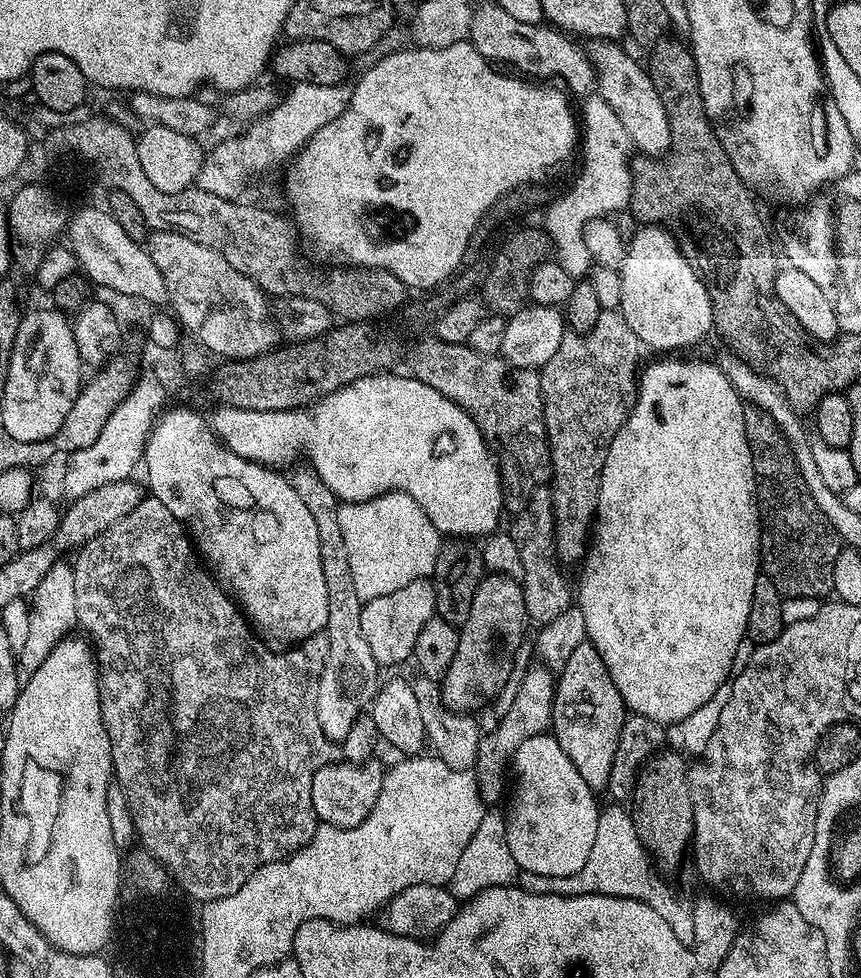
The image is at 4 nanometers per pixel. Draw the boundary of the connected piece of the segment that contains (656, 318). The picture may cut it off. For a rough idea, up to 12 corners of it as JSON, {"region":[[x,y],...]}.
{"region":[[640,226],[618,311],[645,349],[713,331],[710,294],[666,228]]}

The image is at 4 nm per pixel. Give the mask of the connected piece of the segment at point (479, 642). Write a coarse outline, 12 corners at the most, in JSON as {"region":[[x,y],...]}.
{"region":[[488,574],[459,625],[442,700],[465,714],[512,676],[524,586]]}

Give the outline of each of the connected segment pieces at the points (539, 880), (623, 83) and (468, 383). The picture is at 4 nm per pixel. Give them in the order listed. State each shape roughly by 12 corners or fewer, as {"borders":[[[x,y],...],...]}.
{"borders":[[[605,807],[586,866],[534,894],[646,902],[683,944],[693,905],[654,867],[629,809]],[[593,39],[598,94],[633,145],[672,147],[668,115],[647,67],[615,39]],[[417,339],[407,371],[474,418],[505,509],[552,479],[540,372]]]}

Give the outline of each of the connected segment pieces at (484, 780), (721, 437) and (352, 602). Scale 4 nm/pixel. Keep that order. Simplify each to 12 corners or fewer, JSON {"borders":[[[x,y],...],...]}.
{"borders":[[[532,668],[476,755],[485,805],[505,795],[504,775],[526,738],[548,732],[556,680]],[[660,358],[575,603],[625,709],[729,683],[760,563],[745,401]],[[311,466],[293,467],[318,522],[330,650],[318,726],[343,742],[382,683],[354,590],[341,501]]]}

